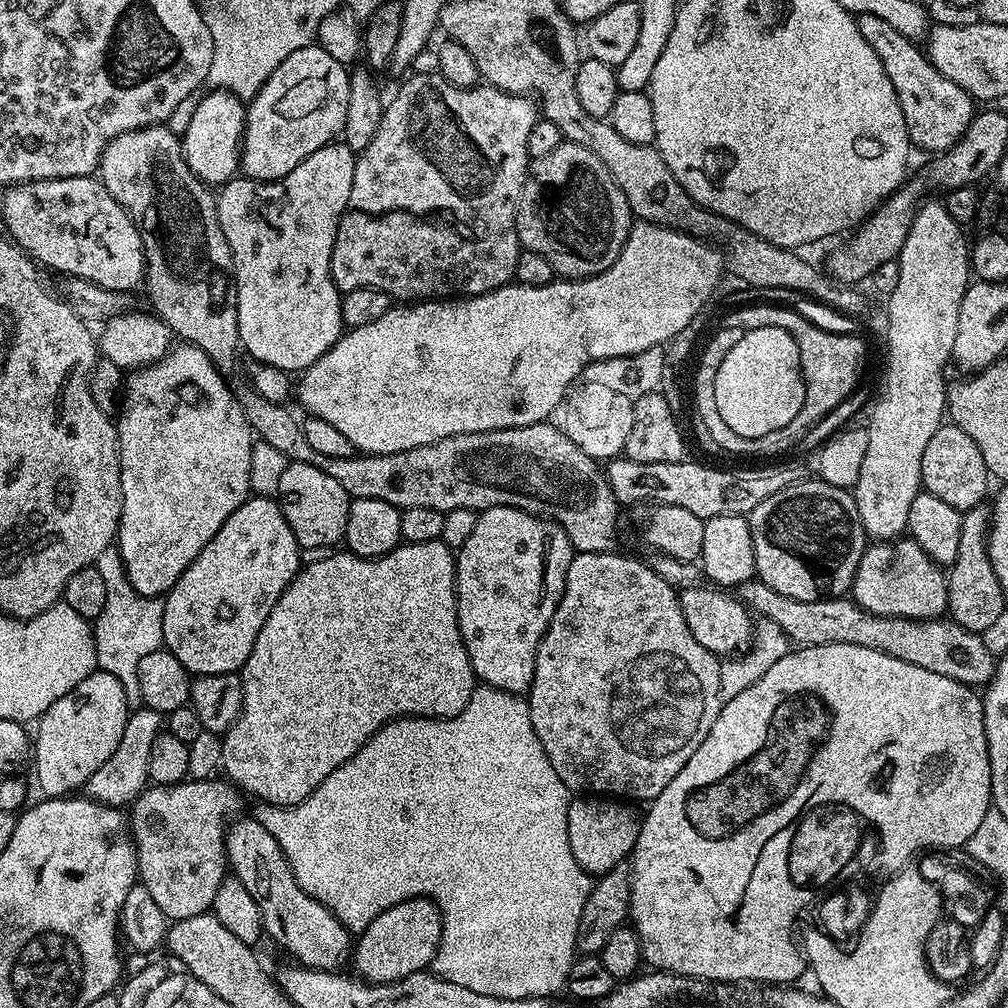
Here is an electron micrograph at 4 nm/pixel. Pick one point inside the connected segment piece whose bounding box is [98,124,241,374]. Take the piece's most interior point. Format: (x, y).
(188, 274)

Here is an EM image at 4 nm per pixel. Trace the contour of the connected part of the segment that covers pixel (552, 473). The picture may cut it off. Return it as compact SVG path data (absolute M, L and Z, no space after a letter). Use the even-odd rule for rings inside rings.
M552 422L543 424L531 424L530 426L514 426L506 430L490 430L489 432L471 432L470 434L454 434L450 438L442 438L430 442L426 446L418 446L410 450L402 450L387 456L386 454L353 454L346 458L330 458L329 460L321 459L319 466L322 470L326 470L326 474L330 474L330 478L335 478L342 486L342 490L346 490L346 494L350 498L378 498L390 502L390 506L401 510L410 506L430 506L430 510L438 510L439 512L449 512L455 508L475 508L483 510L485 508L493 508L494 506L510 506L518 510L526 510L535 516L545 516L547 520L553 520L558 526L562 526L564 533L570 538L573 549L576 552L610 552L617 547L616 545L616 519L622 512L621 505L616 503L614 494L608 485L607 475L602 471L601 465L597 461L592 460L578 446L574 446L574 442L559 427L556 428Z

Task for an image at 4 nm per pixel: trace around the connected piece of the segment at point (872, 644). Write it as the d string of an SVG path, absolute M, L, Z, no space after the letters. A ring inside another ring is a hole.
M759 578L742 582L735 588L734 595L757 617L776 622L789 641L796 646L866 646L870 650L890 654L890 658L910 662L910 666L922 666L922 670L931 670L934 674L954 678L969 686L987 686L996 672L997 657L993 656L990 650L986 650L983 635L958 626L951 618L911 620L897 616L879 616L858 607L851 598L802 602L786 598L786 594L778 594L778 590L766 586Z

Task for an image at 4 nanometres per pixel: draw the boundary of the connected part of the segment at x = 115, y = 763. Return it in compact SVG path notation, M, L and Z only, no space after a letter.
M142 707L129 711L125 737L114 754L106 759L98 770L88 774L86 783L87 799L97 800L99 804L110 804L118 809L131 805L149 787L150 746L162 731L161 713Z

